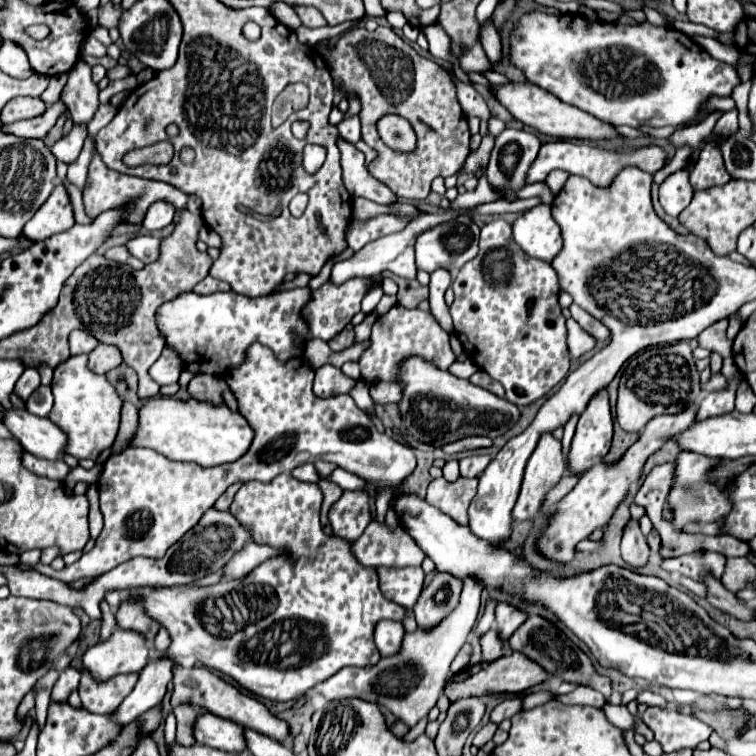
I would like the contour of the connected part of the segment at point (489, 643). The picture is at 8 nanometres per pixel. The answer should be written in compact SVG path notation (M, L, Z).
M490 629L486 635L482 635L480 645L482 645L482 661L484 663L496 661L498 657L504 657L508 651L506 643L500 639L498 629Z

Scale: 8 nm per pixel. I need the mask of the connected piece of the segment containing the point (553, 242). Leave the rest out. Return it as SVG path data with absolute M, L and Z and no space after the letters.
M538 205L524 211L512 223L512 237L524 249L526 255L552 261L562 249L562 237L556 221L550 217L548 205Z

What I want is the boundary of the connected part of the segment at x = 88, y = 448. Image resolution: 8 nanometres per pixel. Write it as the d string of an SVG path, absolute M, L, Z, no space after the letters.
M76 355L54 369L54 407L48 415L48 419L62 427L62 431L68 435L66 453L76 459L96 459L104 449L112 447L118 433L122 409L122 399L118 397L116 389L104 375L92 373L86 361L88 355Z

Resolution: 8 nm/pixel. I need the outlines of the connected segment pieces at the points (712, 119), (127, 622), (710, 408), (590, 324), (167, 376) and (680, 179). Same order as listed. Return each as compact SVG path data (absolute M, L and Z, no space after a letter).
M718 111L718 113L712 113L706 121L702 121L702 123L696 125L696 127L688 127L688 129L680 129L680 131L676 131L676 133L670 137L670 141L674 143L674 147L690 145L692 149L700 149L704 137L710 135L710 131L714 129L718 117L722 117L720 111Z
M126 599L120 603L120 609L116 611L116 625L118 629L140 633L146 641L152 641L160 629L160 625L156 625L156 621L150 619L134 599Z
M736 373L732 379L728 379L726 389L708 393L698 407L696 421L702 421L702 419L714 417L714 415L722 415L722 413L730 413L734 409L734 397L736 397L736 389L740 383L742 383L742 375Z
M570 305L570 311L572 311L572 319L586 331L590 333L598 343L606 341L610 337L610 331L594 317L590 317L590 313L586 313L584 309L580 309L578 305Z
M164 349L158 361L152 365L150 375L158 385L170 385L176 383L182 373L182 361L178 361L178 355L174 349Z
M676 171L659 188L660 205L672 217L678 217L692 199L692 185L688 181L688 175L688 171Z

